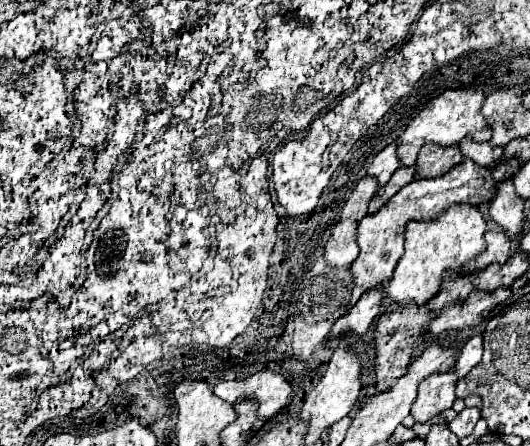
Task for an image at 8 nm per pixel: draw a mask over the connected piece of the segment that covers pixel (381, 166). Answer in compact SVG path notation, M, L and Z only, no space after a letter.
M392 143L386 149L382 149L382 151L376 153L376 157L374 157L374 161L372 161L370 169L368 169L368 175L376 177L378 185L382 187L390 179L390 173L396 167L400 167L400 161L396 157L396 143Z

